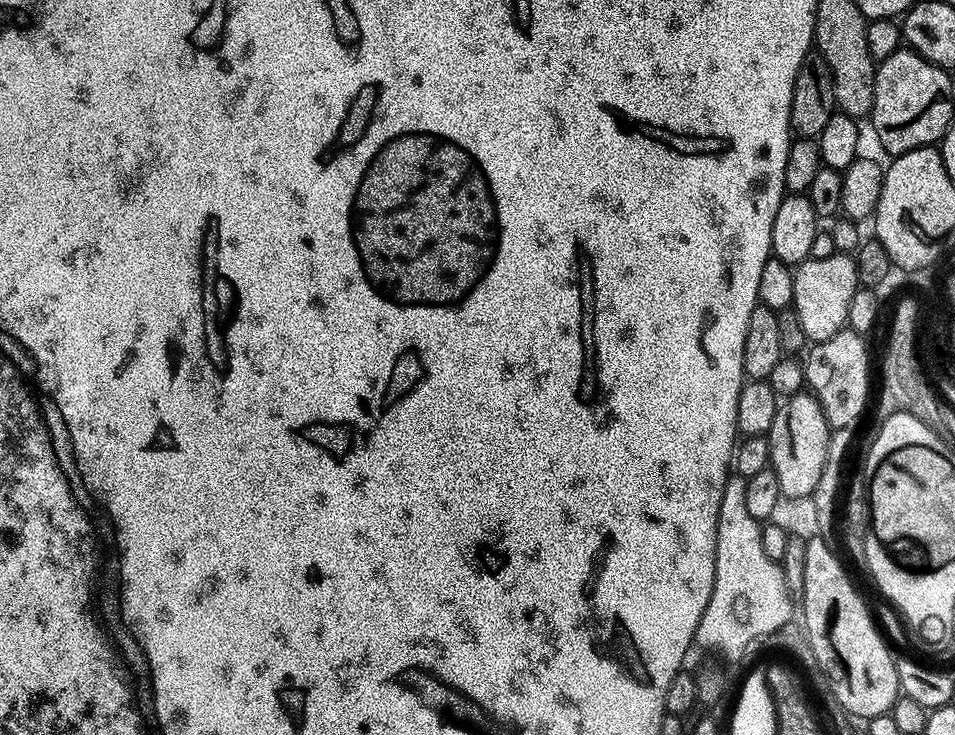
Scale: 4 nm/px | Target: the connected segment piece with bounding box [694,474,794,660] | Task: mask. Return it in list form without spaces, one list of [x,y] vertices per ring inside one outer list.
[[[735,474],[724,483],[716,527],[714,590],[694,641],[697,649],[717,652],[728,660],[738,659],[755,640],[763,641],[793,619],[794,597],[786,590],[784,570],[762,550],[761,521],[750,518],[746,510],[747,485],[745,477]]]

